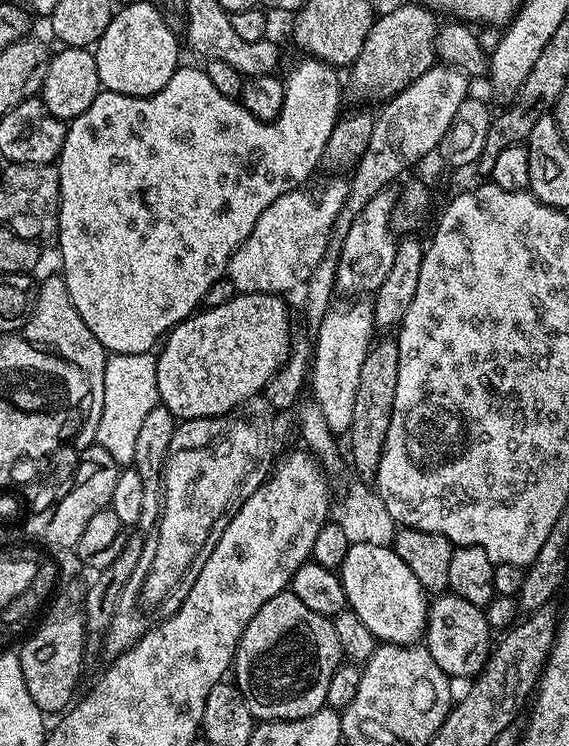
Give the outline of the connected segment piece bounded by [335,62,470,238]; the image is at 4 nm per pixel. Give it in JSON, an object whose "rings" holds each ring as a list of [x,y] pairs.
{"rings":[[[440,62],[430,70],[426,70],[426,74],[414,78],[410,86],[397,92],[381,107],[385,107],[381,112],[375,113],[376,121],[374,122],[374,134],[370,134],[370,146],[366,146],[362,158],[354,165],[356,173],[348,180],[348,200],[344,204],[344,211],[340,212],[336,219],[335,235],[337,237],[342,238],[346,230],[350,230],[350,222],[360,213],[362,206],[370,202],[374,194],[391,185],[393,183],[391,180],[402,175],[407,168],[414,167],[423,156],[428,156],[431,152],[433,155],[439,149],[446,130],[450,130],[450,122],[454,122],[454,114],[458,114],[458,106],[462,106],[462,102],[469,99],[468,83],[470,83],[469,77],[460,69]]]}

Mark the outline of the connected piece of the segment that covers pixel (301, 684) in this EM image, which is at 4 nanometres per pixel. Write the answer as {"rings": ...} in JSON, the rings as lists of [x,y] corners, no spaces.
{"rings":[[[285,590],[270,598],[270,602],[266,602],[266,606],[262,606],[262,610],[250,618],[250,626],[244,628],[236,647],[234,683],[243,694],[246,706],[250,706],[250,714],[257,721],[297,720],[325,707],[330,678],[334,678],[334,670],[341,662],[340,639],[338,634],[334,634],[331,619],[314,614],[314,610],[309,610],[291,590]]]}

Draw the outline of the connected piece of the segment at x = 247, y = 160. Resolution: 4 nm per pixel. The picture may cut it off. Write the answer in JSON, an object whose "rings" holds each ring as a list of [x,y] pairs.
{"rings":[[[300,58],[289,70],[284,80],[284,101],[282,110],[276,120],[259,120],[246,110],[239,99],[222,94],[214,82],[210,82],[207,71],[203,67],[187,68],[181,66],[176,73],[153,96],[127,96],[102,90],[67,125],[68,133],[60,151],[58,167],[60,169],[60,260],[64,263],[62,279],[70,294],[70,302],[74,302],[74,310],[86,322],[90,334],[102,342],[108,354],[142,354],[152,352],[167,337],[169,331],[187,320],[203,305],[206,290],[214,286],[214,282],[225,279],[228,263],[238,250],[238,246],[254,230],[254,222],[262,218],[262,210],[270,206],[282,194],[299,189],[312,176],[312,171],[324,160],[326,142],[330,142],[330,134],[336,121],[342,115],[340,108],[340,76],[335,67],[315,58]]]}

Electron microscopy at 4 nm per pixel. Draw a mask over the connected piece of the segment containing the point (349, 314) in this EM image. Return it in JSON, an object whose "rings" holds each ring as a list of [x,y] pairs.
{"rings":[[[340,298],[328,309],[328,313],[322,318],[320,329],[314,334],[314,351],[310,361],[310,396],[318,402],[318,406],[322,406],[326,426],[330,426],[333,434],[347,433],[354,418],[354,393],[358,391],[358,377],[362,375],[362,362],[366,362],[366,354],[374,343],[372,332],[376,331],[371,299]]]}

